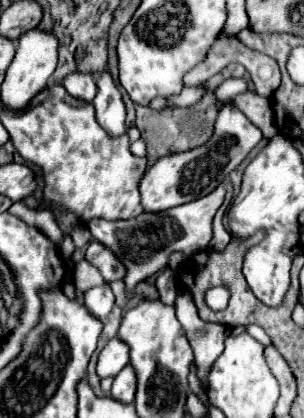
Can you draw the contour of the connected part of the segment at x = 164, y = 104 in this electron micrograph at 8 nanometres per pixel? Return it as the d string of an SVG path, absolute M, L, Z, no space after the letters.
M184 86L180 94L176 96L168 96L168 98L156 98L152 100L152 108L156 110L166 110L166 108L188 108L196 102L202 100L202 96L206 94L204 86Z

